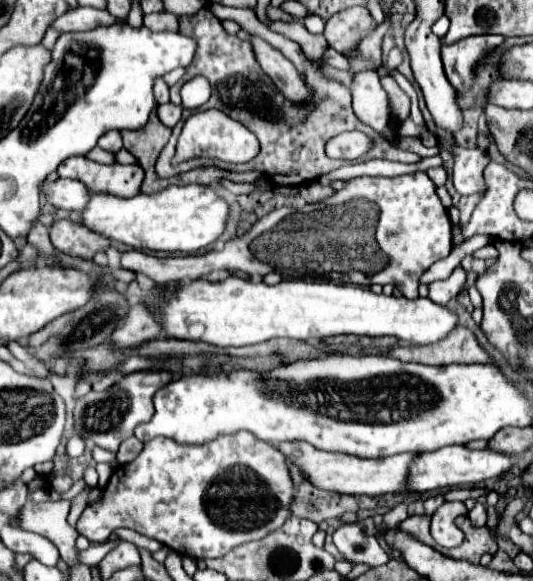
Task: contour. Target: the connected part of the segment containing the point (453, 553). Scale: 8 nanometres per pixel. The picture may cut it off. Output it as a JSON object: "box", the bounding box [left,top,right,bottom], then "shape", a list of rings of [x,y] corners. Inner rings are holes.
{"box":[439,515,497,565],"shape":[[[460,515],[455,519],[455,524],[465,535],[465,539],[457,549],[443,549],[439,547],[447,557],[453,559],[465,559],[473,565],[479,565],[479,559],[483,553],[495,553],[497,551],[497,537],[489,535],[487,527],[481,529],[471,529],[471,521],[467,519],[467,515]]]}

